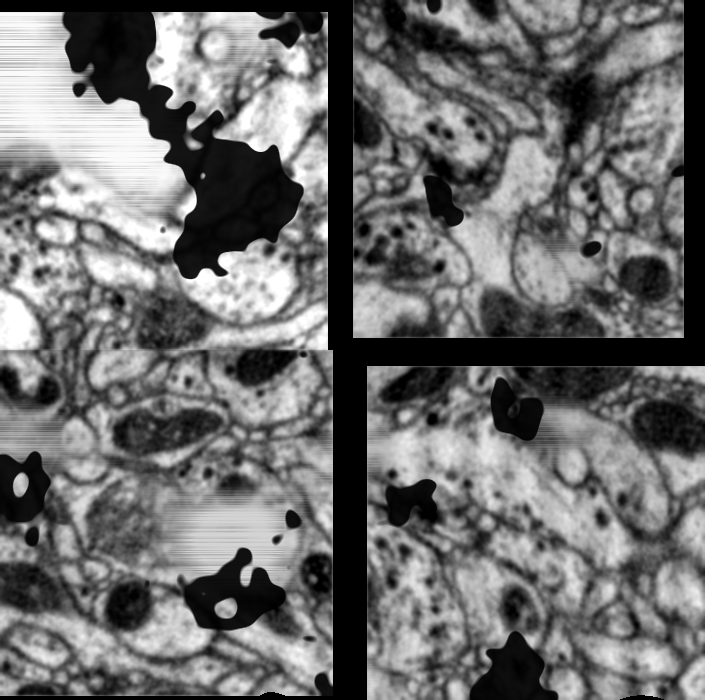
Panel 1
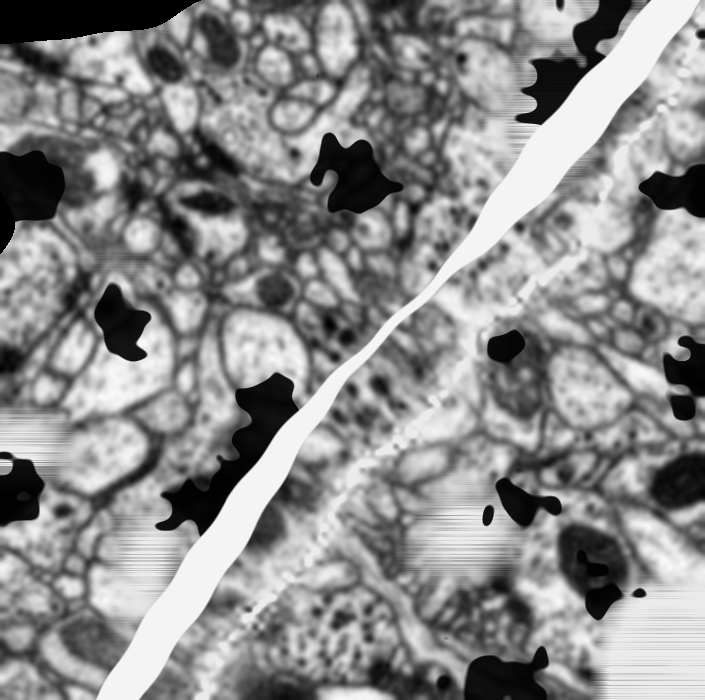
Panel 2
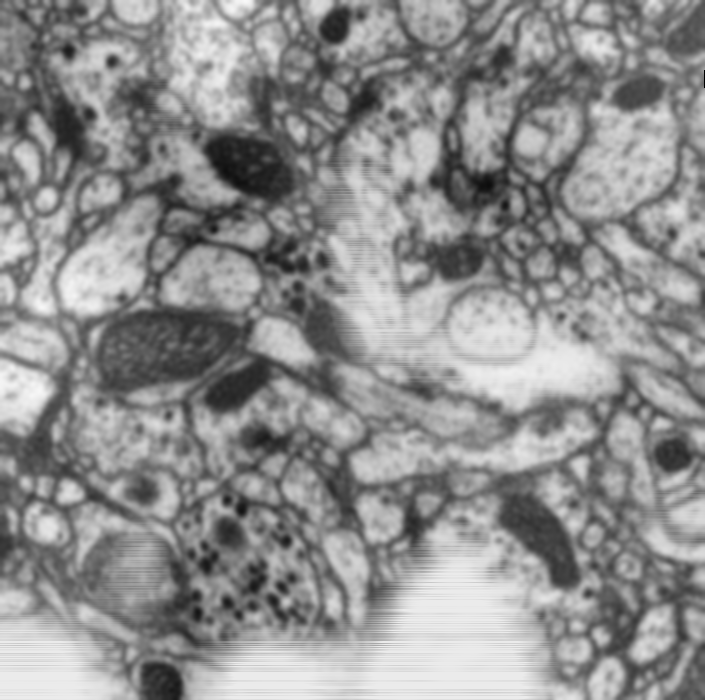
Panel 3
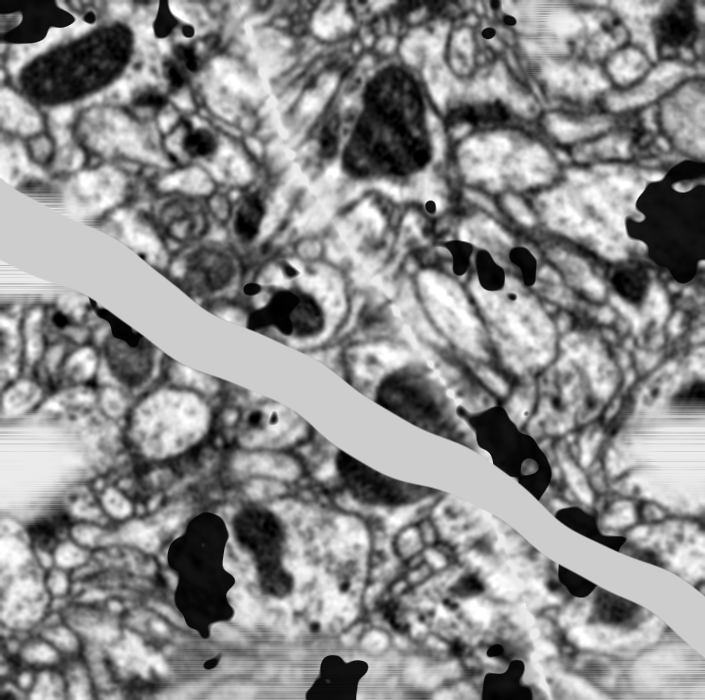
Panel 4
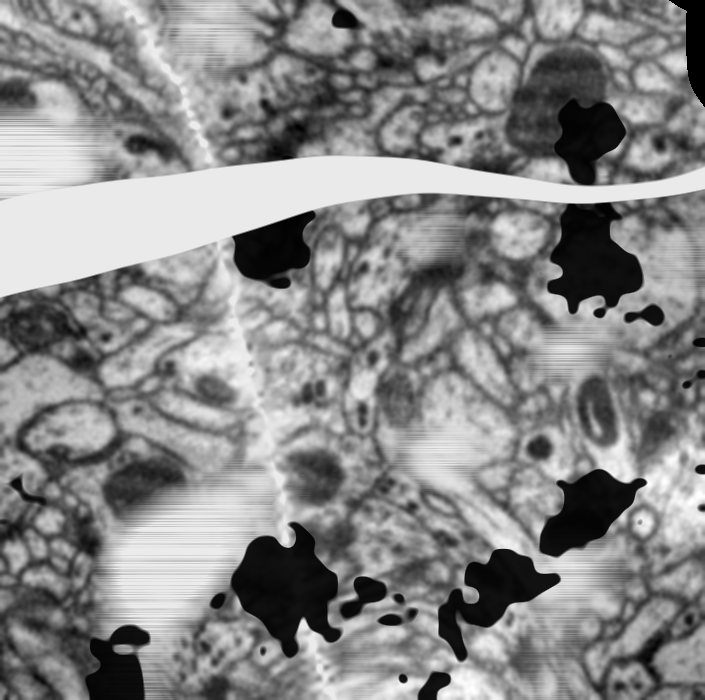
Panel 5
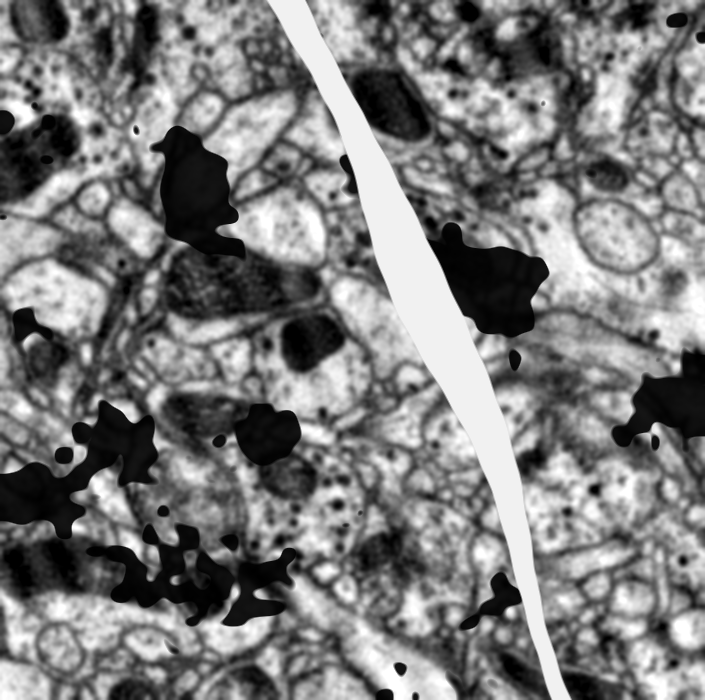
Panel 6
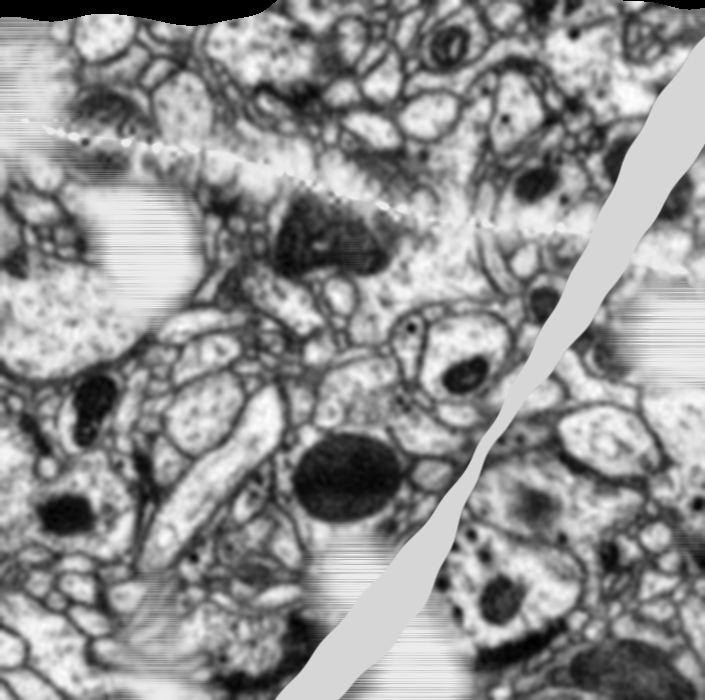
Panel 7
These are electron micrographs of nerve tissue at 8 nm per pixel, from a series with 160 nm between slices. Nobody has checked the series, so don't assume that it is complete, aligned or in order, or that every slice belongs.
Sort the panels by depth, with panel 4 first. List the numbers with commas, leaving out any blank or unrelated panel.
4, 7, 5, 2, 3, 6, 1

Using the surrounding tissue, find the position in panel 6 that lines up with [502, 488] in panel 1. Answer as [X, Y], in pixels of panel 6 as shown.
[566, 431]

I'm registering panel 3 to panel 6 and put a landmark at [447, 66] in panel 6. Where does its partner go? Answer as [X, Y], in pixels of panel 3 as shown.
[321, 132]

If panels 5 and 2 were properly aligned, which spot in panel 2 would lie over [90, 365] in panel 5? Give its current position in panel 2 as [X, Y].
[153, 355]

